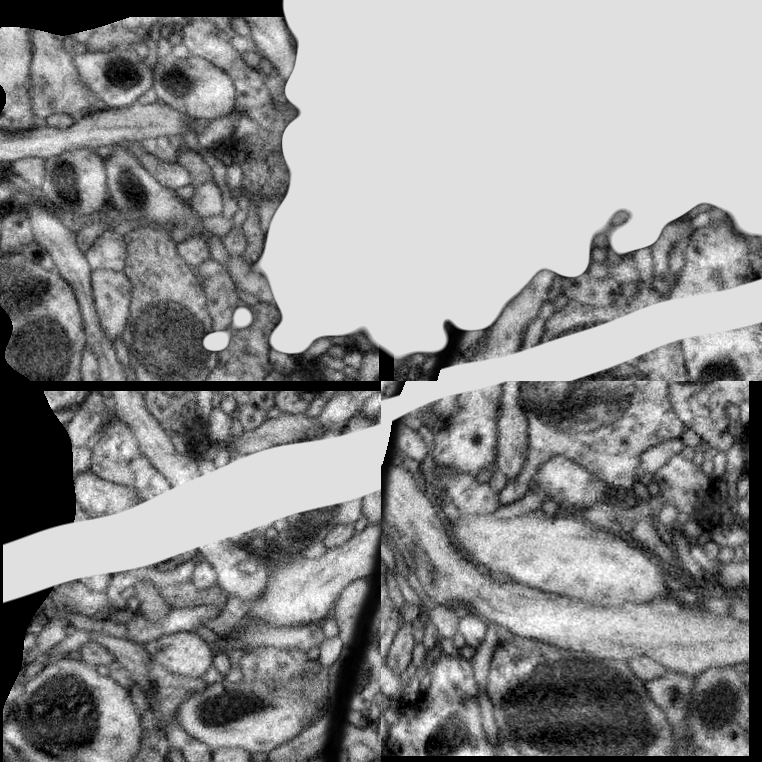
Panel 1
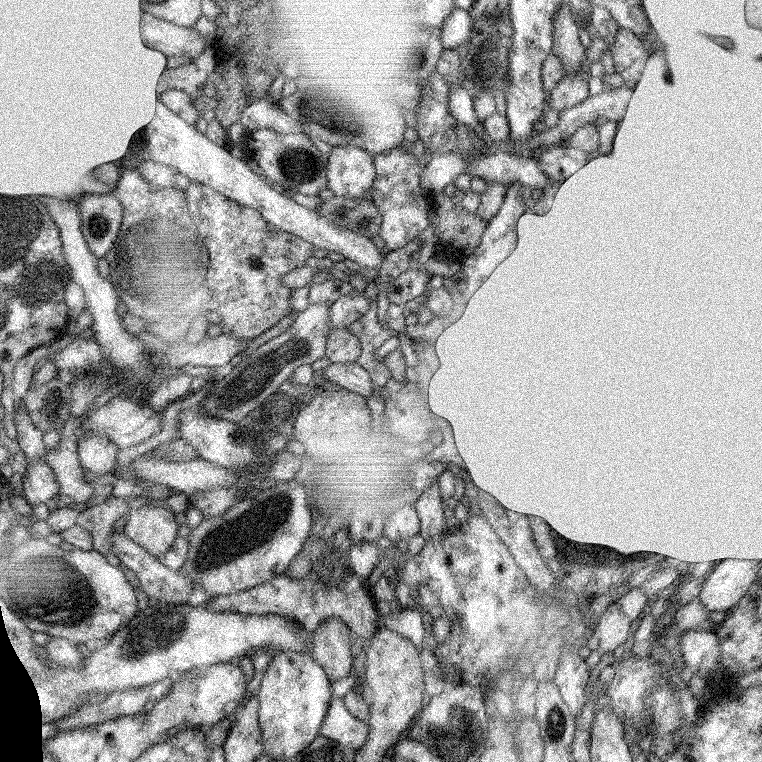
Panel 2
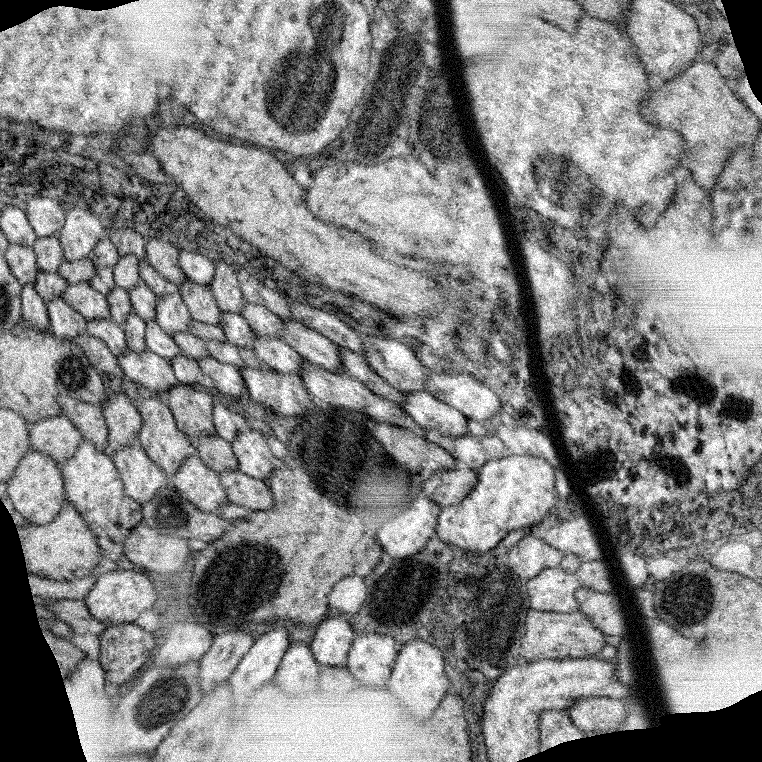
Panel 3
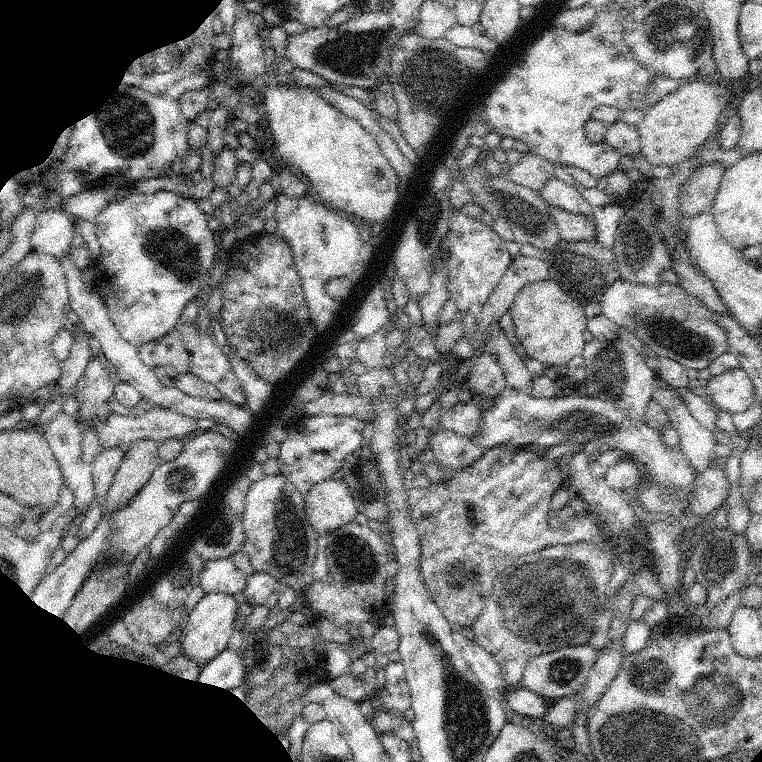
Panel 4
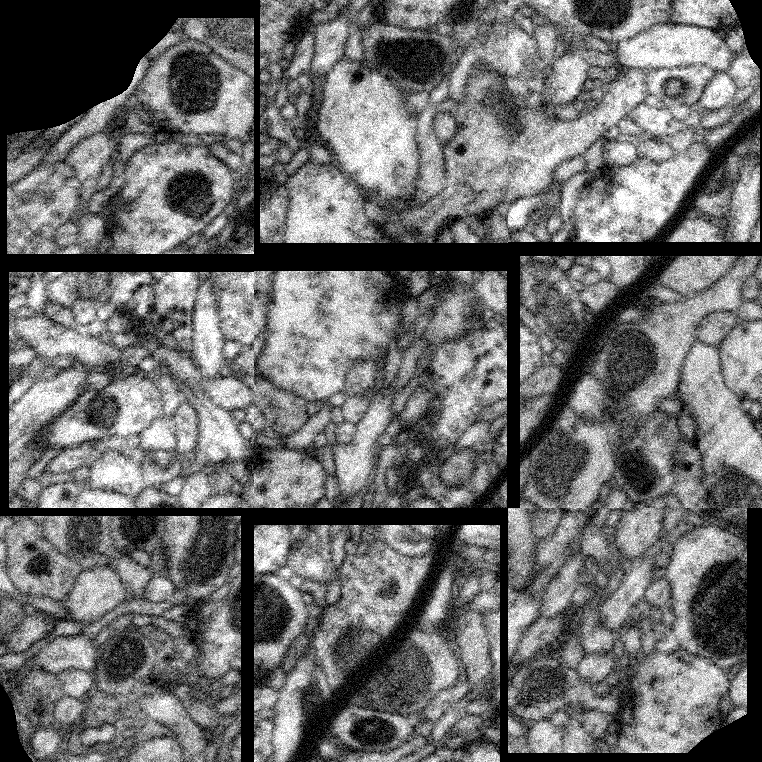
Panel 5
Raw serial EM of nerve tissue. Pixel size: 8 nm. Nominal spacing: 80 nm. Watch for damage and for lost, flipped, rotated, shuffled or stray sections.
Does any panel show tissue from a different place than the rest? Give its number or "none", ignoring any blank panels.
3

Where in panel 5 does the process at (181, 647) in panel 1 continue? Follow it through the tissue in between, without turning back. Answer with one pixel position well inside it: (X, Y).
(637, 530)

